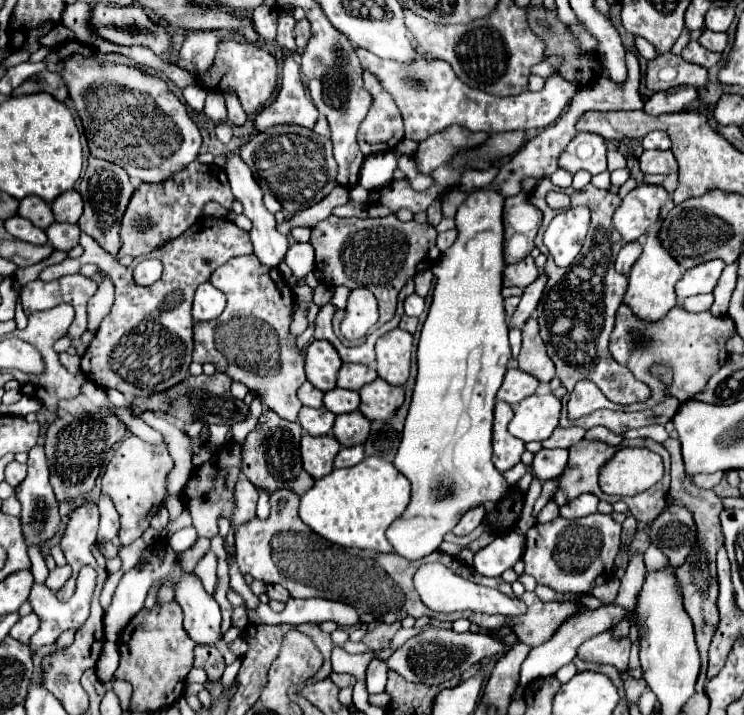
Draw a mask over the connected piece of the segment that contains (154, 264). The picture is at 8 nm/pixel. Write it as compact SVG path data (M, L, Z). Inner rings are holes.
M147 258L147 260L141 260L137 264L137 268L135 268L135 280L137 280L137 284L149 286L149 284L153 284L159 278L161 278L161 262L159 260Z

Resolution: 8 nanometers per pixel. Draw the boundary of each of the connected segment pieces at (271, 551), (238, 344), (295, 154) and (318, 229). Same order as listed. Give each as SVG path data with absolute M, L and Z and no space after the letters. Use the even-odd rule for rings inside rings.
M289 490L273 492L269 498L269 506L271 514L267 520L255 516L239 526L239 530L235 532L237 564L243 574L251 574L255 580L261 580L265 584L281 584L289 590L293 598L331 598L337 602L345 602L361 612L373 614L375 620L387 624L403 620L405 616L421 618L423 614L435 620L457 620L455 614L437 614L421 602L413 588L413 574L423 562L441 562L461 576L467 576L467 568L471 566L461 564L457 558L451 558L439 550L421 560L409 562L399 554L381 554L373 550L337 546L317 536L299 520L299 496L291 494ZM281 498L287 498L287 506L279 514L277 506Z
M255 254L231 258L213 272L211 282L225 292L227 308L215 320L195 322L193 362L213 362L217 370L257 390L269 410L295 422L301 408L297 390L305 382L305 372L303 354L297 352L295 336L289 334L293 308L291 286L277 268L263 266Z
M273 126L257 134L241 146L241 158L251 168L263 192L273 194L289 214L317 204L335 188L337 164L333 160L331 142L301 126Z
M393 214L383 218L337 218L329 216L311 228L311 246L315 248L315 270L323 274L327 286L369 288L381 306L381 324L395 314L397 294L417 272L431 268L441 252L435 246L437 230L431 224L399 222Z

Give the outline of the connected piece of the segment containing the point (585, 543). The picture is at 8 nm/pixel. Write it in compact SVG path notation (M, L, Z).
M589 514L585 518L575 518L575 520L567 520L567 518L555 518L547 524L535 524L527 534L525 534L525 574L531 574L537 584L549 586L555 592L589 592L595 584L603 582L611 570L613 570L613 562L615 556L619 552L621 546L621 524L613 520L613 516L609 514Z

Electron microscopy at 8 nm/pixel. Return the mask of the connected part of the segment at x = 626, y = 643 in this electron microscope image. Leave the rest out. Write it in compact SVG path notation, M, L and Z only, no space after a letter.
M605 630L605 632L595 634L593 638L585 640L585 644L577 648L577 656L581 660L591 661L593 664L611 664L621 674L627 670L629 648L631 648L629 636L615 638L611 630Z

